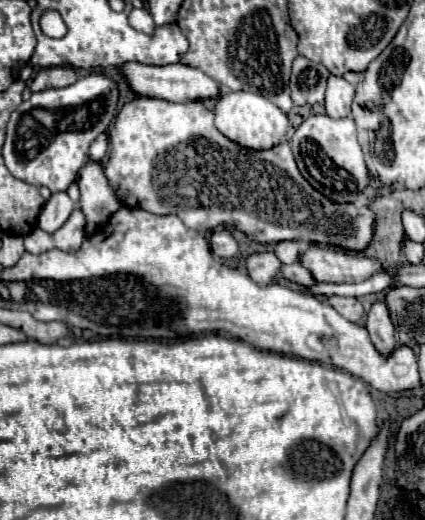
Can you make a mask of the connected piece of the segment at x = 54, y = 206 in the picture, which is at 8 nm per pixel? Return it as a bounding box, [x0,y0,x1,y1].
[38,191,76,233]

